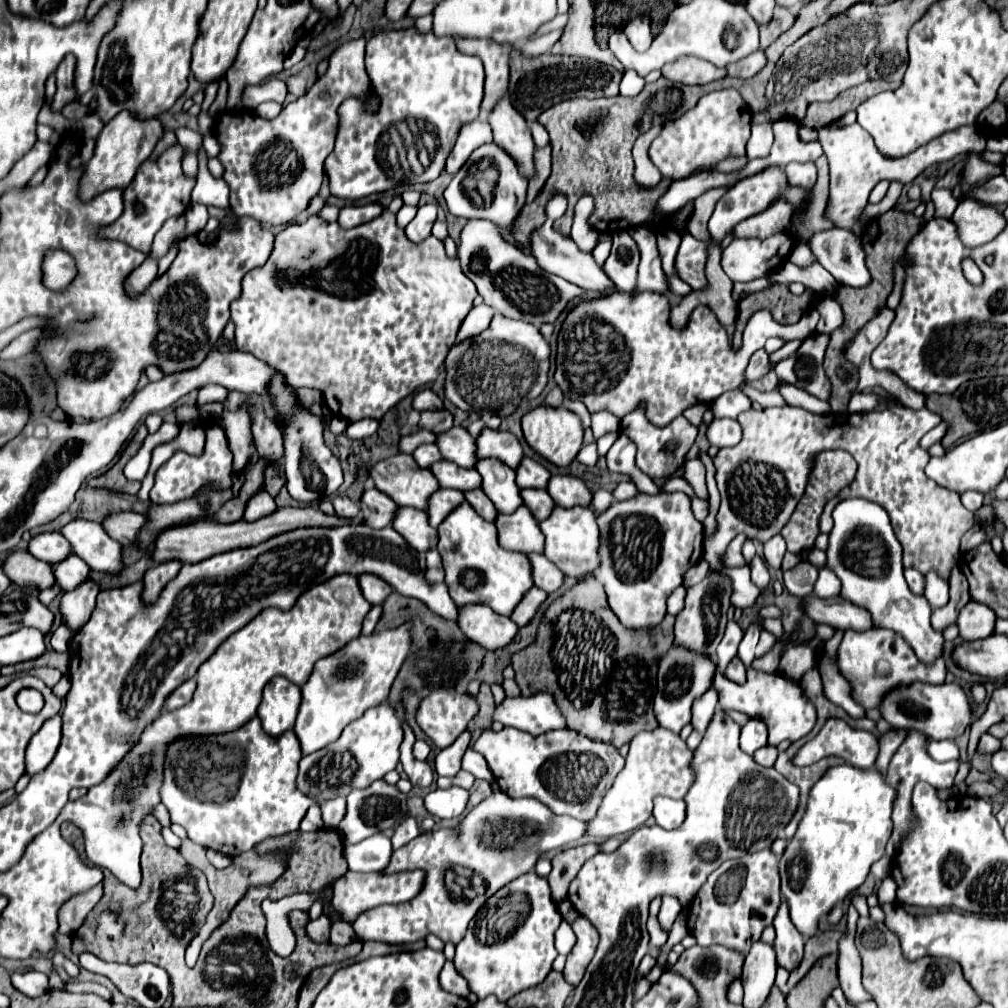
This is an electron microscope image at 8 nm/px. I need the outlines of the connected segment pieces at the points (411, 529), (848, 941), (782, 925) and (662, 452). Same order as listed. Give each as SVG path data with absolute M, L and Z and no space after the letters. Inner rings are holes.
M399 507L391 527L417 551L427 551L437 545L437 531L429 525L427 513L411 507Z
M849 905L847 929L845 929L843 937L839 939L839 961L837 961L839 985L851 1001L869 1001L871 995L861 985L861 957L859 957L859 951L853 943L858 919L859 913L855 911L855 907Z
M787 901L781 903L773 927L777 931L777 939L775 939L775 953L777 953L777 963L785 969L795 969L803 957L803 945L805 945L805 937L795 929L795 925L791 925L791 917L787 913Z
M635 409L633 413L625 415L621 419L621 431L631 431L631 441L637 445L637 465L651 479L657 479L657 477L665 479L673 475L683 465L685 453L689 451L689 447L695 443L695 437L697 437L697 427L693 427L683 415L661 429L647 421L643 409Z

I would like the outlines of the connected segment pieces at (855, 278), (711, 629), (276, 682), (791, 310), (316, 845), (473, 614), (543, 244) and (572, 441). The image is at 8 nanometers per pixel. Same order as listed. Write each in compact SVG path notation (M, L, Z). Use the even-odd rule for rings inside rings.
M833 227L815 231L807 245L817 263L821 263L837 283L849 287L865 287L871 281L861 241L849 229Z
M707 573L707 577L701 583L697 583L695 587L689 587L685 595L685 607L675 617L675 641L673 643L699 651L699 653L709 653L713 657L725 633L727 611L731 607L731 601L729 601L731 593L733 593L731 581L727 581L723 573Z
M277 675L263 689L263 701L257 709L257 717L269 735L279 737L287 729L293 729L299 705L301 689L289 679Z
M773 285L765 291L749 293L745 299L739 301L739 313L735 321L735 333L733 333L735 349L741 347L741 333L745 329L745 323L757 309L765 307L771 311L777 323L789 325L799 321L799 307L809 307L809 299L813 299L813 293L809 289L803 295L793 295L783 285Z
M319 829L319 831L313 831L313 833L305 833L305 831L295 831L295 833L287 833L283 837L269 837L267 841L263 841L261 845L255 847L255 851L267 851L267 849L275 849L275 847L281 847L283 853L287 853L287 869L283 873L283 877L277 881L275 885L275 893L279 889L279 885L283 883L285 885L285 895L293 895L293 893L315 893L319 889L323 889L331 879L337 879L337 877L343 877L347 873L347 861L345 861L345 855L343 855L343 839L341 839L341 833L339 829ZM293 845L295 847L295 853L287 853L287 847Z
M465 605L459 609L459 629L465 633L467 639L479 643L485 649L501 649L511 643L517 635L517 625L487 605Z
M543 223L539 229L535 229L535 233L531 235L531 255L537 259L537 265L541 269L545 269L547 273L559 275L563 279L567 279L569 283L579 285L581 289L589 289L589 291L597 291L597 293L605 293L607 289L615 289L615 285L611 283L611 279L603 273L603 269L593 261L591 253L583 253L577 249L577 245L573 243L573 239L561 231L557 231L553 227L553 223Z
M535 407L531 411L527 411L521 419L523 423L523 435L527 439L527 443L547 461L551 461L557 467L567 467L579 453L581 445L583 445L583 427L581 427L581 419L565 409L565 407Z

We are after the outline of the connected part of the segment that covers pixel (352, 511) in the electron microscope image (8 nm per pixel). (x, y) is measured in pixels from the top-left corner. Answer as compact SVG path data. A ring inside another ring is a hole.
M335 497L333 505L335 505L335 515L337 517L355 519L359 515L359 507L349 497Z

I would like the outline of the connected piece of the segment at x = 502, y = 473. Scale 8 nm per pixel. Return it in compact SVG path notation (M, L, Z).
M479 459L475 465L479 475L483 477L483 491L493 501L499 513L513 513L523 499L519 495L519 487L515 485L515 471L503 465L499 459Z

